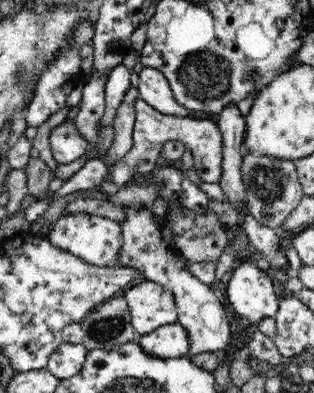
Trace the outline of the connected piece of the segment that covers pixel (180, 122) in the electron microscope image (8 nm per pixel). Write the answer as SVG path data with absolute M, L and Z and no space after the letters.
M139 98L133 101L133 109L135 109L135 124L133 125L131 150L113 165L102 165L99 159L89 158L89 160L85 161L83 168L80 168L72 177L69 177L59 190L55 191L51 196L37 199L26 208L24 210L24 218L32 224L37 222L53 201L59 200L66 194L75 192L75 190L95 188L95 186L98 187L105 181L114 182L121 187L135 174L149 174L156 167L157 154L159 154L162 144L165 144L167 140L181 140L191 150L194 156L194 170L200 183L213 184L213 182L219 182L219 178L221 178L221 146L223 146L223 143L221 143L221 131L219 131L215 119L209 117L207 119L198 119L192 115L189 117L173 117L161 114Z

